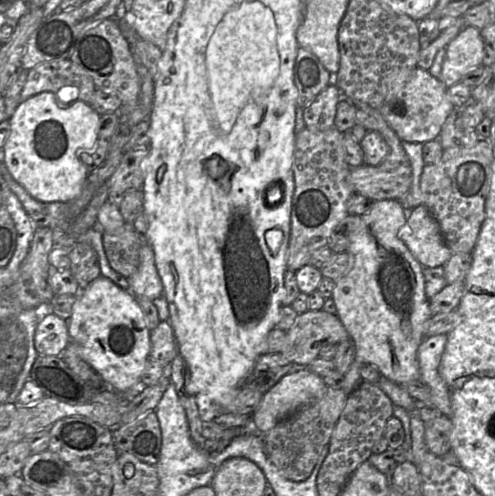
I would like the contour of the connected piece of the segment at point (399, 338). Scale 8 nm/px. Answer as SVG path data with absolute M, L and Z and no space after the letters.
M385 199L379 201L373 201L369 210L361 216L360 224L350 235L350 241L346 252L351 256L351 266L349 270L335 282L333 293L331 298L333 299L337 313L336 315L342 322L343 326L347 330L351 341L355 348L354 360L344 375L342 390L348 395L350 394L362 380L360 375L360 368L364 364L371 364L378 369L379 373L393 381L398 385L404 385L410 381L420 380L419 378L419 365L417 360L417 350L420 343L423 341L423 328L424 323L428 320L432 313L430 311L429 299L425 294L424 277L422 273L422 265L414 258L407 246L403 241L403 233L406 230L406 216L405 210L401 207L396 199Z

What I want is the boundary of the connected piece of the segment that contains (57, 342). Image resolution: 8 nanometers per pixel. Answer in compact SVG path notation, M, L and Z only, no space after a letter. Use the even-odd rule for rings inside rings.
M50 313L38 322L34 347L39 356L59 356L69 342L67 320Z

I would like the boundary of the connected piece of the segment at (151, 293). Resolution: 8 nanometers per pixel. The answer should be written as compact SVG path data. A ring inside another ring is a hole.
M149 244L141 245L139 266L127 280L135 297L153 301L163 296L163 284L155 265L154 251Z

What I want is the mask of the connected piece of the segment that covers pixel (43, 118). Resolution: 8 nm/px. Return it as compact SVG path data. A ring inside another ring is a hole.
M69 92L36 94L21 102L8 120L10 133L2 149L5 167L41 202L69 202L81 194L99 139L101 115L81 100L63 100L67 96Z

